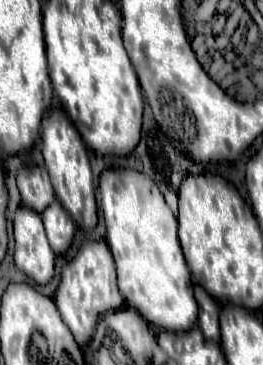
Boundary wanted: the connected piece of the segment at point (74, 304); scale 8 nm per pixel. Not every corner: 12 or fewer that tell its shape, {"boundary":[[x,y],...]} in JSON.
{"boundary":[[104,241],[64,265],[54,303],[78,345],[124,305]]}

